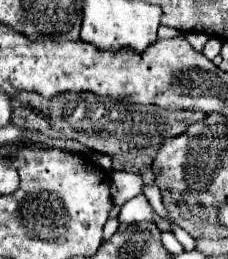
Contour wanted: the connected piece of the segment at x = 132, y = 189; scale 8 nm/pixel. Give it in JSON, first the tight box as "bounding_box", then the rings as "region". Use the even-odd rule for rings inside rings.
{"bounding_box":[110,172,142,218],"region":[[[112,172],[112,212],[110,218],[116,218],[120,208],[126,204],[126,200],[138,196],[142,192],[142,178],[132,172]]]}

